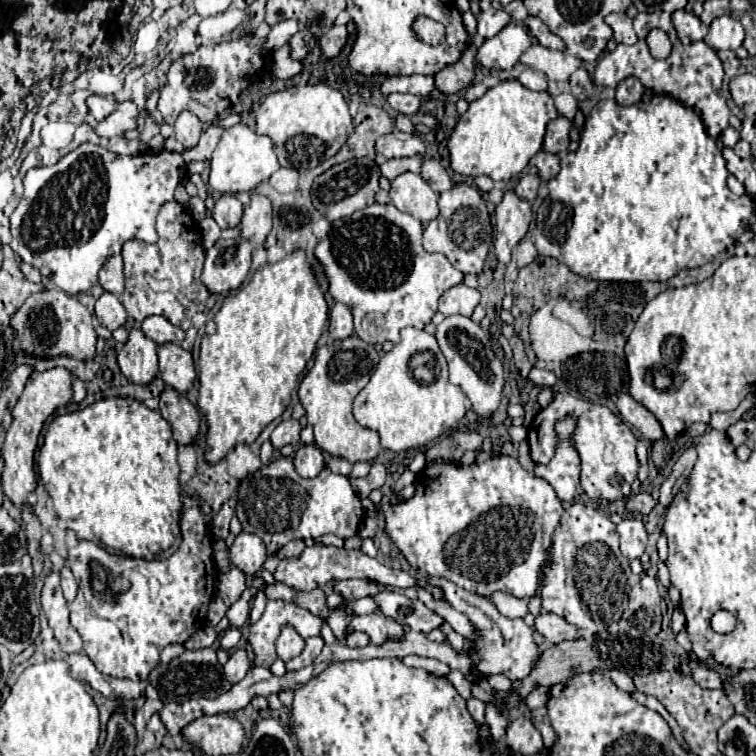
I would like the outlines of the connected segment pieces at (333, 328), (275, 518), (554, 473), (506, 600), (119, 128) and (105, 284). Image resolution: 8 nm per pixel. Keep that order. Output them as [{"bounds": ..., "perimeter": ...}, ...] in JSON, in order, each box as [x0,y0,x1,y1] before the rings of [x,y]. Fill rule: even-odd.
[{"bounds":[329,303,353,339],"perimeter":[[[335,303],[329,311],[329,335],[333,339],[347,339],[353,333],[351,309],[343,303]]]},{"bounds":[235,457,363,555],"perimeter":[[[281,457],[239,483],[235,515],[243,531],[261,537],[267,545],[267,553],[273,555],[291,539],[317,539],[327,533],[335,533],[343,539],[357,535],[363,521],[363,507],[345,475],[323,469],[315,479],[303,479],[295,471],[293,459]]]},{"bounds":[535,417,579,501],"perimeter":[[[571,417],[557,423],[557,433],[561,437],[561,445],[557,447],[555,457],[547,465],[535,465],[535,475],[545,479],[557,493],[561,501],[573,501],[579,487],[579,455],[571,447],[571,433],[575,429],[575,421]]]},{"bounds":[491,591,527,619],"perimeter":[[[495,591],[495,595],[491,595],[491,601],[495,603],[495,607],[499,609],[501,615],[515,619],[515,617],[525,617],[527,609],[527,599],[519,599],[515,595],[507,595],[503,591]]]},{"bounds":[95,101,139,139],"perimeter":[[[119,101],[117,109],[111,115],[107,115],[103,121],[97,123],[95,133],[101,137],[107,137],[107,139],[119,137],[127,129],[137,127],[137,115],[139,115],[139,109],[133,101]]]},{"bounds":[99,255,123,295],"perimeter":[[[111,255],[111,259],[107,259],[107,263],[101,267],[99,285],[113,295],[123,293],[123,259],[121,259],[121,255]]]}]

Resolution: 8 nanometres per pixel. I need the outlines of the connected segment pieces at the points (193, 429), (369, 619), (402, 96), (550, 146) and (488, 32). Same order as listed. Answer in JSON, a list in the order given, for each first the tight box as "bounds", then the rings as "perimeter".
[{"bounds":[159,387,199,443],"perimeter":[[[165,387],[159,397],[159,411],[173,429],[177,443],[193,443],[199,431],[199,411],[189,399],[173,387]]]},{"bounds":[347,613,405,645],"perimeter":[[[377,613],[355,615],[349,621],[347,631],[363,631],[369,635],[369,641],[375,645],[385,643],[387,639],[401,639],[405,635],[403,627],[397,621],[383,617],[383,615],[377,615]]]},{"bounds":[387,93,421,115],"perimeter":[[[391,93],[391,95],[387,95],[387,103],[399,113],[413,115],[413,113],[417,113],[421,99],[417,95],[409,95],[409,93]]]},{"bounds":[543,115,571,153],"perimeter":[[[559,115],[557,119],[553,119],[547,125],[547,133],[543,139],[543,149],[549,153],[567,153],[569,147],[569,129],[571,129],[571,121],[563,115]]]},{"bounds":[477,9,511,39],"perimeter":[[[487,9],[487,11],[481,11],[477,15],[477,33],[485,39],[497,35],[507,23],[511,21],[511,17],[503,11],[503,9]]]}]

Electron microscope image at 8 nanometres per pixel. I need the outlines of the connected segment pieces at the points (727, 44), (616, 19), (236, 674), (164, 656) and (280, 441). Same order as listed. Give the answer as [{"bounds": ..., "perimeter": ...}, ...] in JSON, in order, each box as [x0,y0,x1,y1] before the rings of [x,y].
[{"bounds":[704,15,745,51],"perimeter":[[[725,15],[725,17],[717,17],[713,23],[711,23],[711,29],[707,33],[704,41],[707,45],[711,45],[713,49],[731,49],[735,51],[737,47],[743,45],[743,37],[745,37],[745,31],[743,31],[743,25]]]},{"bounds":[605,13,637,45],"perimeter":[[[609,13],[609,15],[605,17],[605,23],[613,29],[613,33],[615,33],[613,39],[615,39],[617,43],[633,45],[633,43],[637,41],[633,23],[631,23],[631,19],[629,19],[625,13]]]},{"bounds":[225,649,249,683],"perimeter":[[[237,649],[235,653],[229,655],[229,661],[225,663],[225,677],[229,683],[239,683],[247,671],[249,671],[249,659],[247,659],[247,653],[245,649]]]},{"bounds":[160,644,185,665],"perimeter":[[[171,644],[165,647],[160,655],[160,663],[167,665],[171,659],[178,657],[181,653],[185,651],[183,644]]]},{"bounds":[271,419,301,449],"perimeter":[[[287,419],[281,421],[273,433],[271,433],[271,443],[275,449],[281,449],[283,445],[295,445],[299,441],[299,433],[301,433],[301,425],[297,419]]]}]

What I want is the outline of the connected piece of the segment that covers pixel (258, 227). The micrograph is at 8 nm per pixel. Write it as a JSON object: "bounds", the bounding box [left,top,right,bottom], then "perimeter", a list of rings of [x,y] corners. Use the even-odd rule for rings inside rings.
{"bounds":[241,193,271,243],"perimeter":[[[251,193],[249,203],[245,205],[245,213],[241,219],[241,237],[243,239],[257,239],[259,243],[265,241],[265,237],[271,231],[271,201],[265,195]]]}

